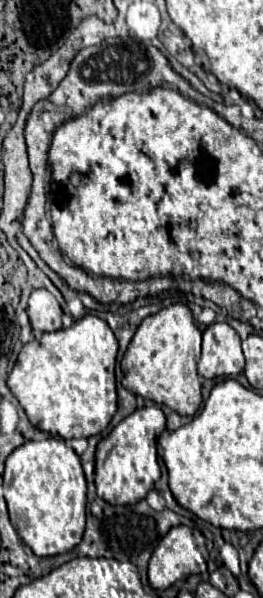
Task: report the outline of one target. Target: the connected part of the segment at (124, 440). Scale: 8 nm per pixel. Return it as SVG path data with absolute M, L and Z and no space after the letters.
M146 406L126 416L96 450L96 494L108 504L138 504L160 478L156 442L166 428L166 416L158 406Z

